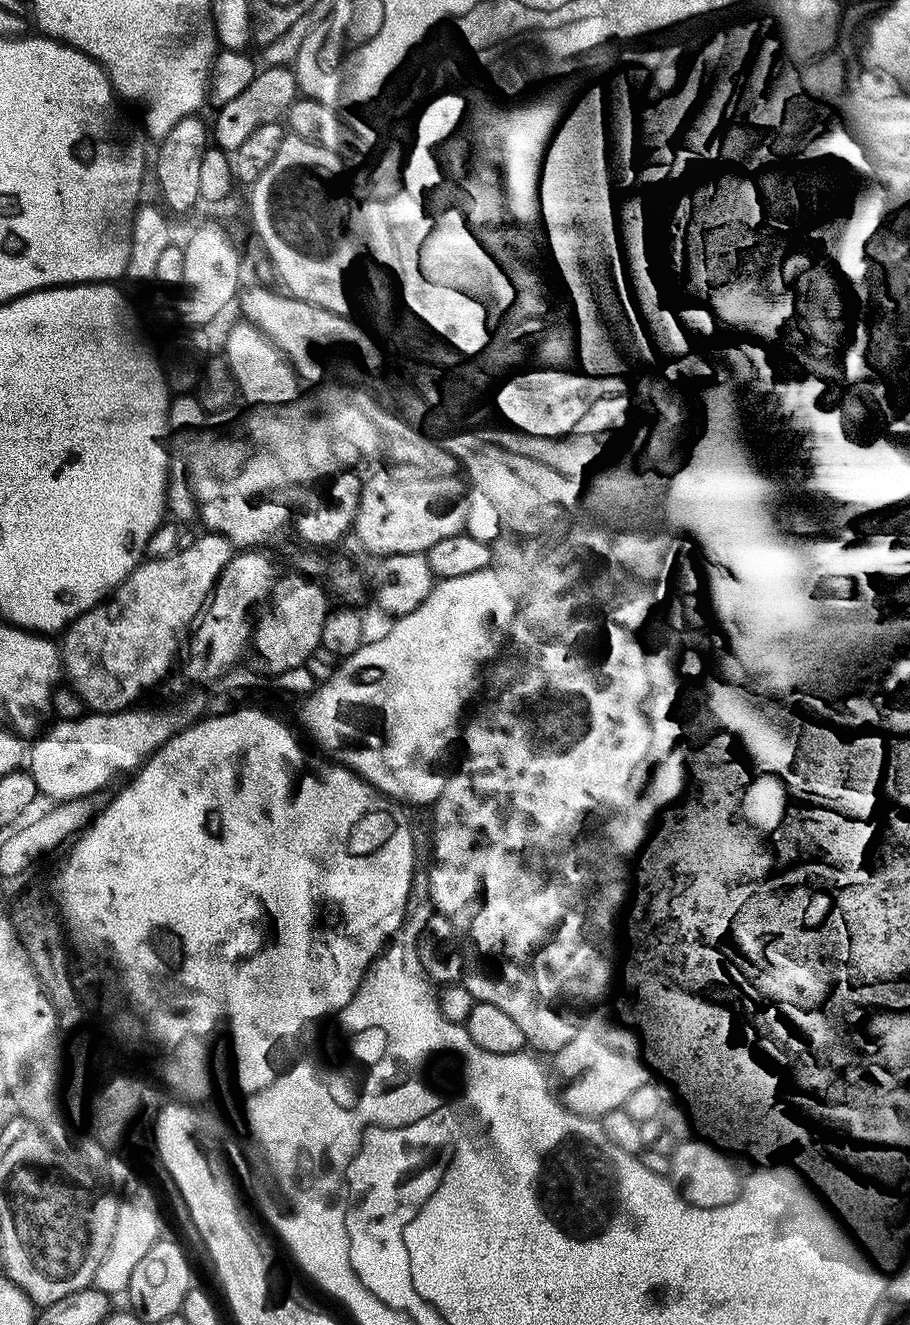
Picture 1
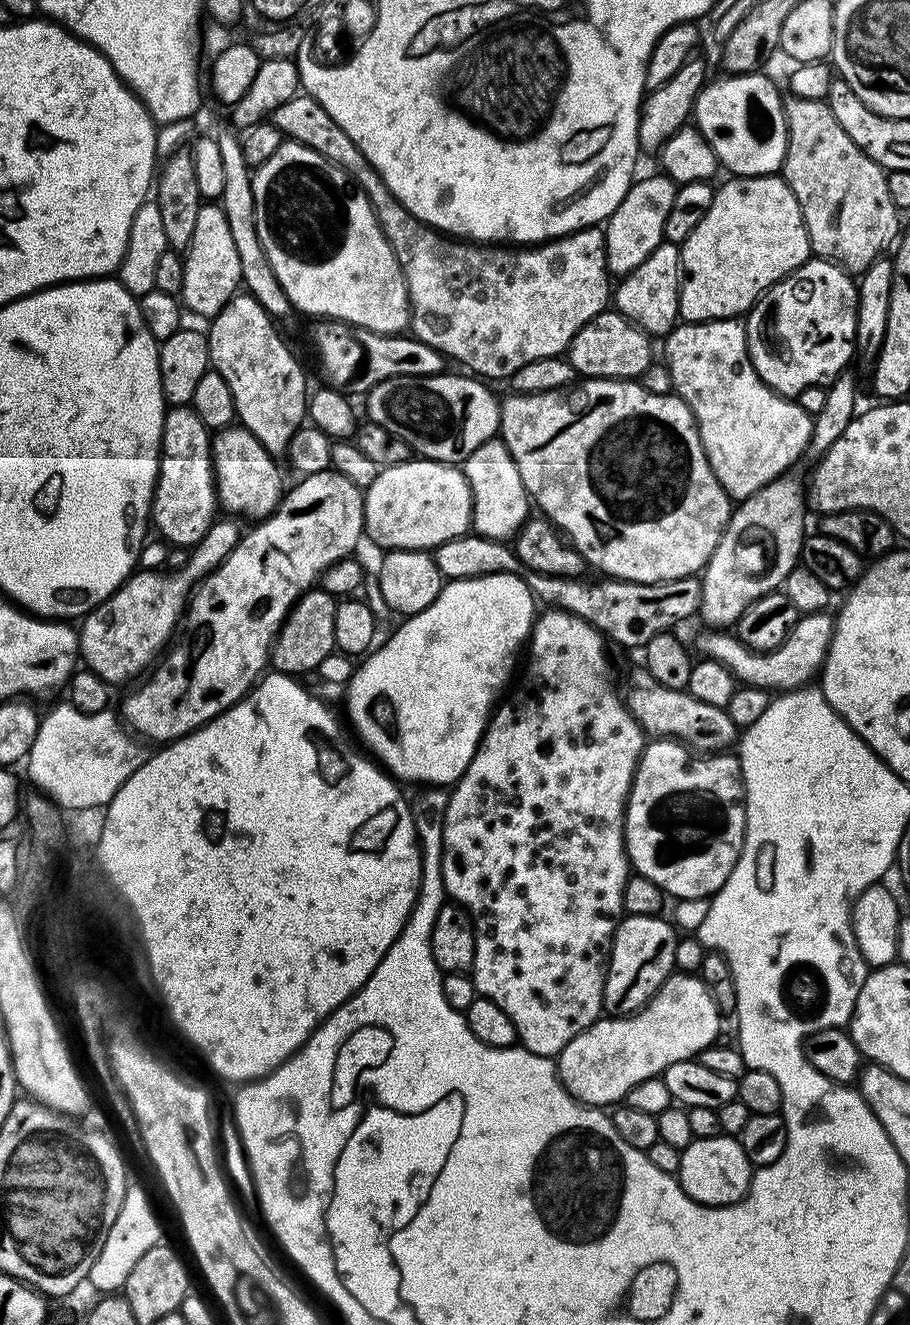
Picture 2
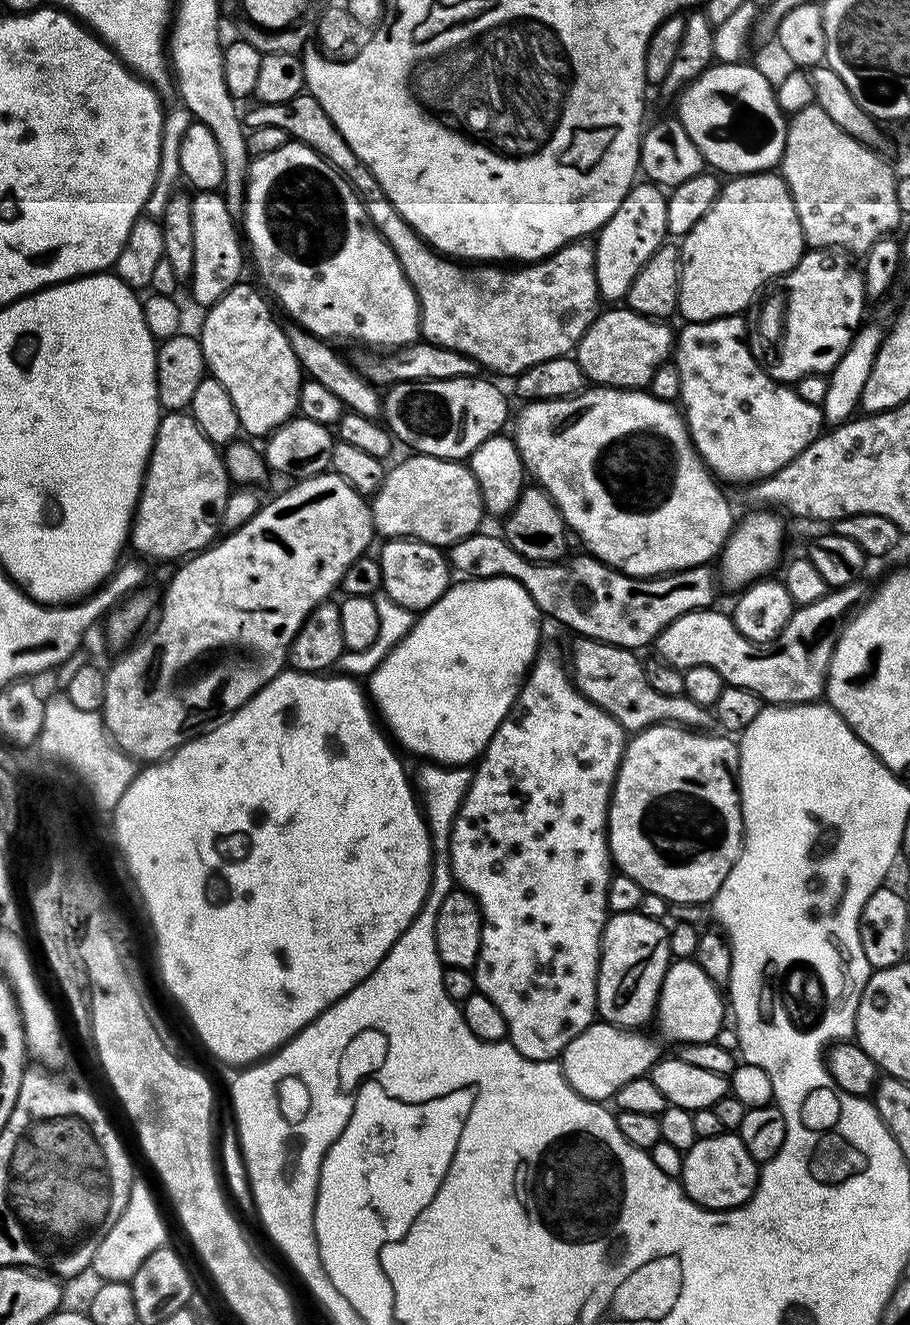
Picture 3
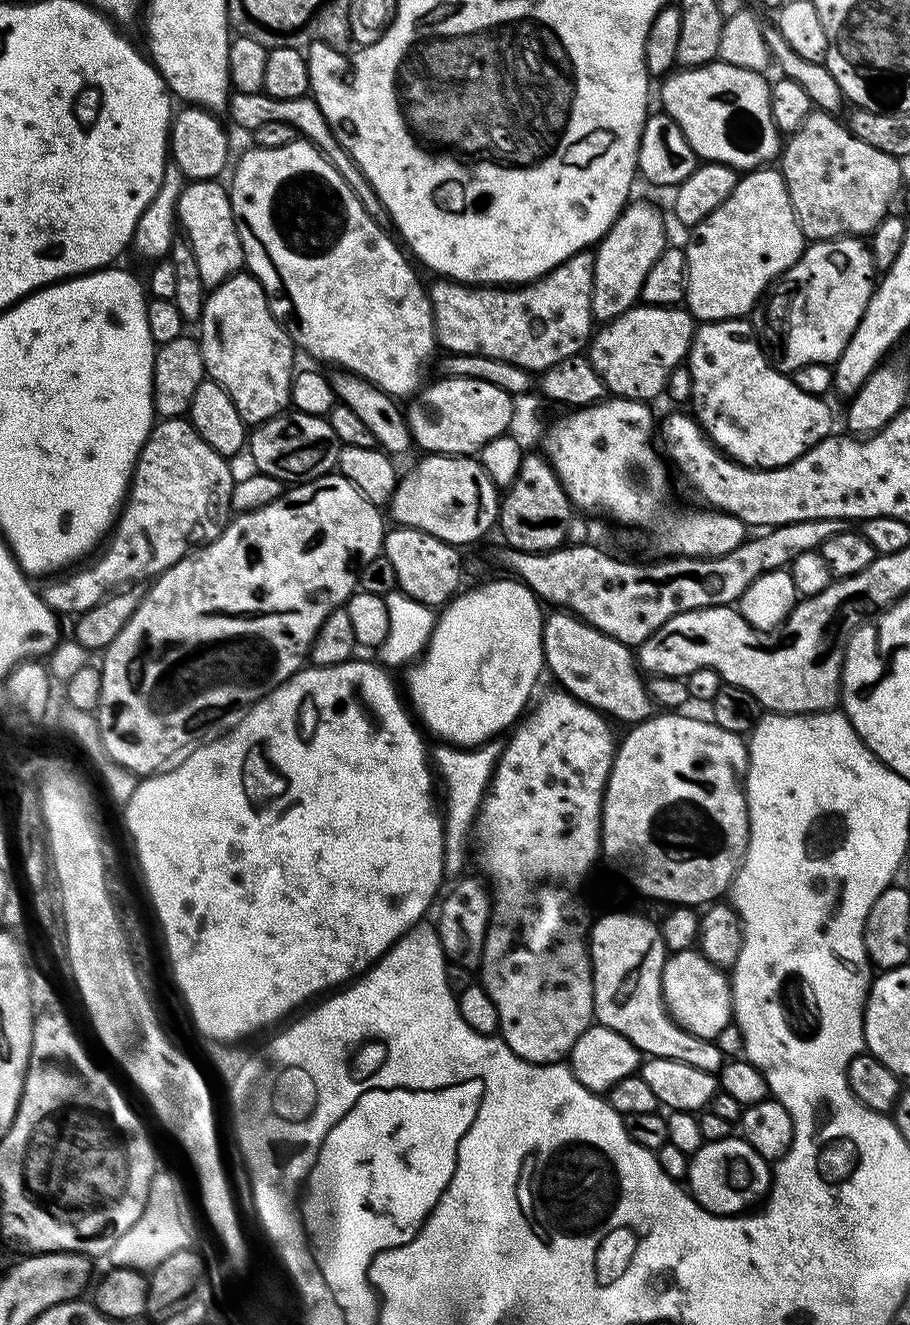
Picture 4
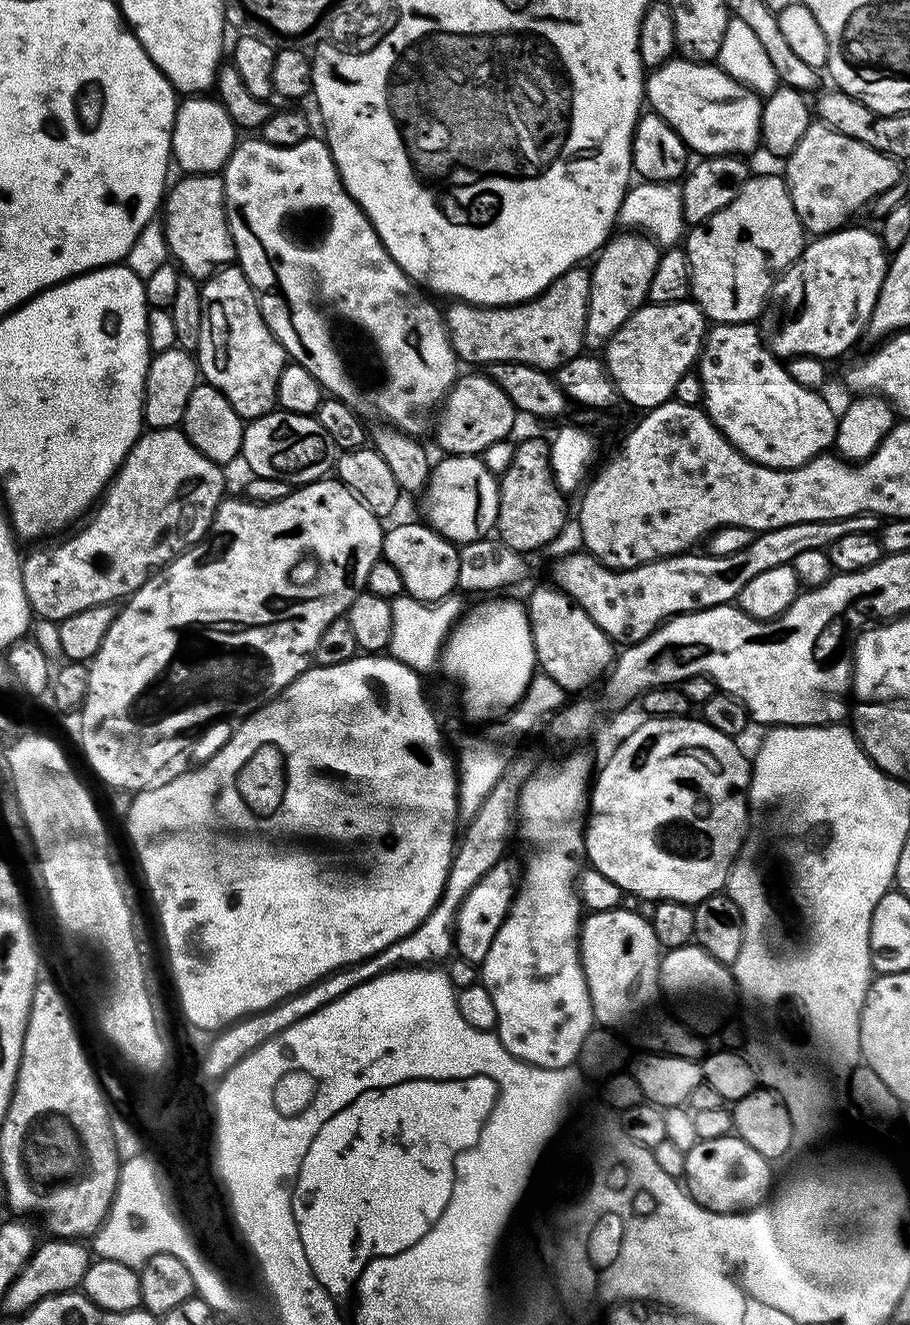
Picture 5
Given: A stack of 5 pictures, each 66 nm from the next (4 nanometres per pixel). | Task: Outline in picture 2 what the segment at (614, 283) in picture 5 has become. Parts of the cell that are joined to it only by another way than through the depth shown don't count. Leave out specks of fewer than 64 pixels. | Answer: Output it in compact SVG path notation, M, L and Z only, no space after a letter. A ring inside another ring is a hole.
M644 176L630 186L626 198L618 202L618 210L608 217L603 225L604 245L606 246L606 262L608 271L613 277L623 278L642 266L659 244L665 243L664 227L666 214L670 214L670 206L674 206L677 183L668 176Z

